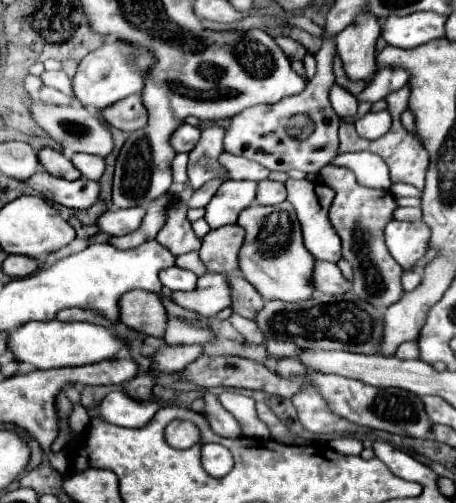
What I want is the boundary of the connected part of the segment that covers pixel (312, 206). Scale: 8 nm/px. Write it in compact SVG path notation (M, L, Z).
M287 179L285 187L287 187L287 201L293 203L293 207L297 211L297 219L301 223L305 247L311 251L311 255L315 259L323 259L323 261L337 263L341 259L341 239L335 233L335 229L333 229L333 225L331 225L331 221L327 217L327 211L329 211L329 205L331 205L335 193L327 185L311 183L307 179L301 179L301 181Z

